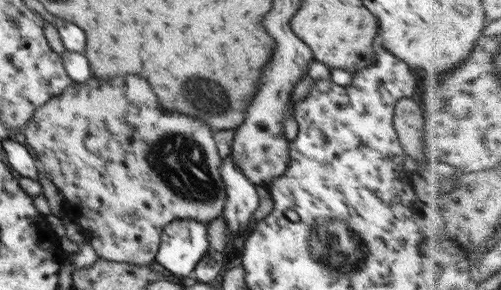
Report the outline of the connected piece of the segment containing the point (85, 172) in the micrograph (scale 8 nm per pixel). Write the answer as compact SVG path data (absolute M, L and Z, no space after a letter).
M92 75L83 83L73 83L59 95L52 97L47 103L38 107L33 117L22 129L22 133L26 137L27 144L41 159L46 176L63 193L66 212L80 225L81 231L88 239L87 242L93 247L98 257L102 257L107 261L136 263L137 265L153 264L160 244L160 235L167 224L175 220L195 219L209 225L213 219L217 219L222 215L226 200L226 187L219 171L223 161L214 140L213 129L200 119L195 119L190 115L170 112L163 105L159 105L159 101L155 101L155 93L151 93L151 87L143 77L123 75L123 77L107 77L103 81L103 79Z

